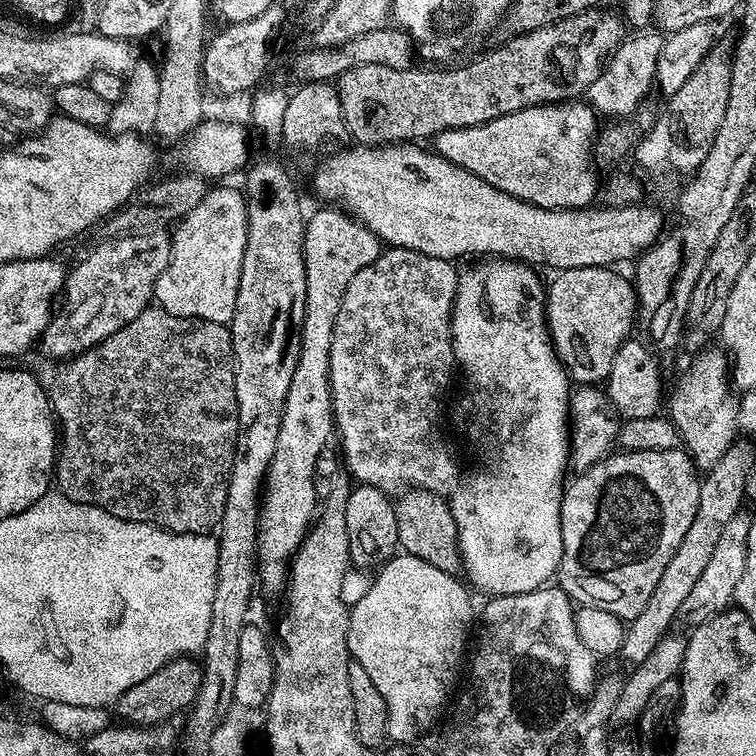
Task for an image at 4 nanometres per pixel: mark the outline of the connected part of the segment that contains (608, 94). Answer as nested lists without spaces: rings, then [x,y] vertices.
[[[644,30],[636,37],[625,39],[608,57],[608,63],[600,71],[600,76],[591,83],[586,93],[587,103],[600,114],[605,112],[612,118],[628,118],[628,115],[644,100],[648,91],[653,91],[656,79],[656,63],[660,53],[662,36],[656,30]]]

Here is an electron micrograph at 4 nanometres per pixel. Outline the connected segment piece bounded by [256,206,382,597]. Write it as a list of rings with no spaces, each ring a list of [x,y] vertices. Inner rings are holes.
[[[320,206],[316,213],[307,217],[304,226],[304,265],[306,266],[306,302],[304,303],[304,321],[300,327],[300,353],[298,354],[298,362],[294,366],[294,376],[290,378],[290,390],[286,394],[286,402],[282,410],[282,422],[278,430],[278,446],[274,446],[274,458],[268,464],[268,472],[266,475],[266,487],[262,492],[262,507],[258,517],[258,531],[256,533],[256,559],[258,561],[258,588],[262,593],[265,592],[268,596],[279,597],[281,593],[288,587],[288,574],[290,571],[290,561],[295,556],[296,551],[300,549],[301,542],[307,536],[310,525],[313,523],[314,517],[318,512],[318,497],[316,495],[316,463],[318,462],[318,454],[325,451],[329,447],[328,439],[333,439],[334,436],[334,417],[332,414],[332,383],[328,375],[330,374],[330,342],[334,338],[334,326],[338,318],[338,310],[342,306],[342,298],[346,286],[350,286],[350,278],[354,278],[354,274],[358,274],[358,270],[362,270],[366,266],[370,266],[370,262],[374,262],[382,251],[382,241],[378,239],[367,228],[365,224],[360,224],[349,216],[347,212],[341,210],[336,206]]]

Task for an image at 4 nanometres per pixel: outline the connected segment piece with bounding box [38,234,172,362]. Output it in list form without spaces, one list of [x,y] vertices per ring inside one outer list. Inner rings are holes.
[[[116,234],[111,238],[113,240],[102,241],[73,272],[71,269],[67,273],[58,310],[53,311],[52,319],[38,341],[38,348],[46,355],[53,356],[56,362],[81,356],[98,342],[110,338],[110,334],[122,330],[126,322],[134,322],[134,318],[138,318],[138,314],[142,314],[142,310],[153,303],[158,278],[170,262],[172,243],[163,237],[141,236],[132,240],[126,234]]]

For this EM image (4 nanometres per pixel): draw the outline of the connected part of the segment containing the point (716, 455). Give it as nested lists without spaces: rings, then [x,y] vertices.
[[[694,358],[689,364],[672,390],[668,416],[680,433],[693,464],[699,471],[707,472],[737,439],[737,403],[735,397],[732,398],[731,385],[722,381],[722,362]]]

